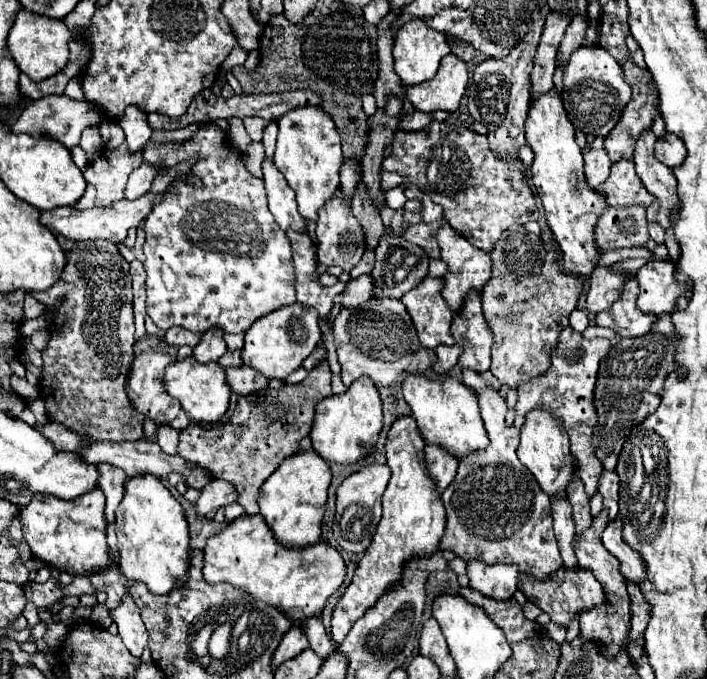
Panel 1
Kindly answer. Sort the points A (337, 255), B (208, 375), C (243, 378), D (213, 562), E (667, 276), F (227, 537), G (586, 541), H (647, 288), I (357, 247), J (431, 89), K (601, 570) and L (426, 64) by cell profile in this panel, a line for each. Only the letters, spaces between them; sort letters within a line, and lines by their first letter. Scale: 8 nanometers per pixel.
A I
B
C
D F
E H
G K
J
L

